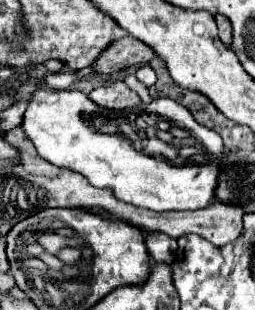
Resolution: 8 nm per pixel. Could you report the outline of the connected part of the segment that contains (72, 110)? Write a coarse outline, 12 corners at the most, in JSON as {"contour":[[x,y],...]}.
{"contour":[[37,90],[21,126],[47,162],[155,212],[207,208],[221,136],[171,98],[141,108],[203,144],[193,164],[137,152],[121,110]]}

